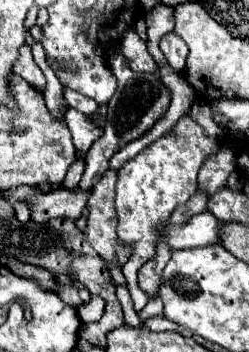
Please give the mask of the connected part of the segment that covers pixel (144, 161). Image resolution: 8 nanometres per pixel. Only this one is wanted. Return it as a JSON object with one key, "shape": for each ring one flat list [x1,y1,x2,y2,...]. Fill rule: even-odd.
{"shape":[[190,116,180,118,180,122,162,138,158,138,154,144,144,148,138,156,128,160,118,170,118,184,116,184,116,212,118,212,118,240,124,244,130,244,134,248,134,254,130,260,122,266,130,296,134,300,136,310,142,310,148,302,146,294,138,288,136,274,140,266,156,256,154,246,154,230,158,222,164,222,170,218,176,206,186,202,190,194,196,192,196,176,198,170,208,158,208,154,214,154,218,150,220,142,214,138,208,138,200,124,196,124]]}

